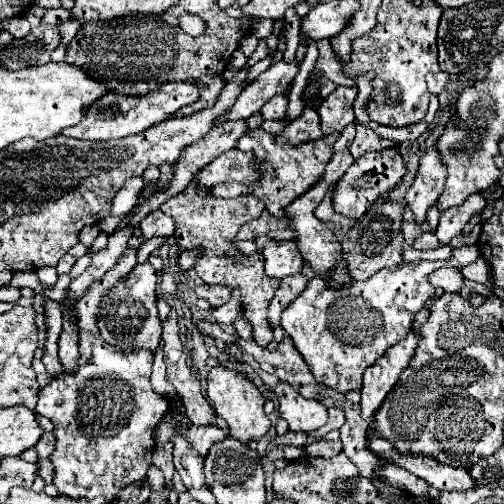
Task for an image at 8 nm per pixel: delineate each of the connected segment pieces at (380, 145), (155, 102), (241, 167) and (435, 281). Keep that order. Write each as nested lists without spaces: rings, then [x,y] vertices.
[[[357,126],[357,136],[353,138],[353,144],[349,146],[349,152],[351,152],[351,156],[357,160],[357,158],[361,158],[365,152],[371,152],[371,150],[385,150],[385,148],[389,148],[389,146],[393,146],[395,142],[391,142],[391,140],[383,140],[383,138],[379,138],[373,130],[369,130],[369,128],[365,128],[365,126]]]
[[[169,82],[161,86],[155,92],[149,92],[145,96],[121,96],[115,92],[109,92],[97,100],[97,104],[91,104],[91,108],[85,110],[83,120],[77,126],[65,128],[63,136],[79,138],[79,140],[115,140],[125,138],[131,134],[139,134],[153,126],[155,122],[165,120],[167,116],[175,114],[181,106],[193,104],[199,98],[197,86],[193,82]]]
[[[233,148],[231,152],[225,152],[223,156],[215,158],[211,164],[207,164],[207,168],[203,168],[191,180],[191,184],[181,194],[165,200],[161,204],[161,212],[165,212],[167,216],[171,216],[175,220],[175,240],[183,250],[185,248],[201,250],[199,260],[195,264],[195,272],[207,284],[225,284],[229,288],[235,288],[235,286],[241,288],[241,296],[243,296],[241,308],[253,326],[253,340],[265,348],[273,340],[273,332],[271,332],[271,326],[267,320],[267,306],[269,306],[271,298],[275,296],[275,290],[279,288],[279,280],[269,278],[265,274],[264,258],[261,252],[257,252],[253,256],[243,256],[234,243],[236,234],[247,222],[247,218],[257,218],[261,214],[263,202],[253,196],[241,196],[241,198],[233,198],[233,200],[207,196],[207,190],[211,190],[215,184],[231,182],[231,180],[245,182],[245,184],[259,180],[259,172],[257,172],[257,166],[255,166],[255,160],[251,154]]]
[[[439,268],[439,270],[431,272],[431,274],[427,276],[427,280],[429,280],[433,286],[443,288],[445,292],[459,290],[461,284],[463,284],[463,276],[459,274],[457,268]]]

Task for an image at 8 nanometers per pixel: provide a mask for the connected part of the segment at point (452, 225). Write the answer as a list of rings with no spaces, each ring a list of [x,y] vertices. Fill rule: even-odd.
[[[473,194],[467,198],[467,202],[463,202],[461,206],[455,208],[447,208],[447,212],[441,214],[439,218],[439,226],[437,226],[437,238],[439,238],[439,246],[449,244],[455,236],[461,234],[461,230],[465,228],[465,224],[469,222],[469,218],[475,212],[481,212],[485,208],[485,200],[479,194]]]

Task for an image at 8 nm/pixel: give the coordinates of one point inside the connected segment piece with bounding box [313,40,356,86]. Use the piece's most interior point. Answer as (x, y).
(328, 65)

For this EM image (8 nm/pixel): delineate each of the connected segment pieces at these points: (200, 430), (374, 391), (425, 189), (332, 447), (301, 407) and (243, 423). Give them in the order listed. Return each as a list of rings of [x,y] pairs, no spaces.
[[[191,424],[191,428],[187,428],[187,440],[191,440],[191,446],[199,452],[199,456],[207,456],[209,448],[219,442],[225,440],[223,430],[219,426],[195,426]]]
[[[411,330],[405,340],[391,346],[383,356],[379,356],[379,360],[375,360],[375,364],[371,364],[371,368],[367,368],[361,388],[361,416],[367,422],[373,420],[375,410],[385,400],[387,392],[395,386],[401,372],[409,366],[417,342],[419,338],[415,330]]]
[[[435,144],[421,158],[417,178],[405,196],[417,222],[425,220],[427,208],[435,204],[437,198],[443,194],[445,180],[447,180],[447,168],[443,168],[443,160],[439,160],[439,148]]]
[[[319,440],[313,442],[309,446],[305,446],[305,454],[309,456],[335,456],[341,452],[341,442],[327,442],[327,440]]]
[[[277,382],[273,394],[279,400],[279,412],[293,432],[313,432],[327,424],[327,408],[319,400],[303,398],[289,384]]]
[[[213,366],[207,376],[207,398],[213,404],[217,416],[221,416],[227,422],[231,436],[245,444],[251,440],[259,440],[271,426],[267,414],[263,412],[265,400],[263,400],[259,388],[255,386],[255,382],[251,378],[247,378],[245,372],[229,370],[225,366]]]

